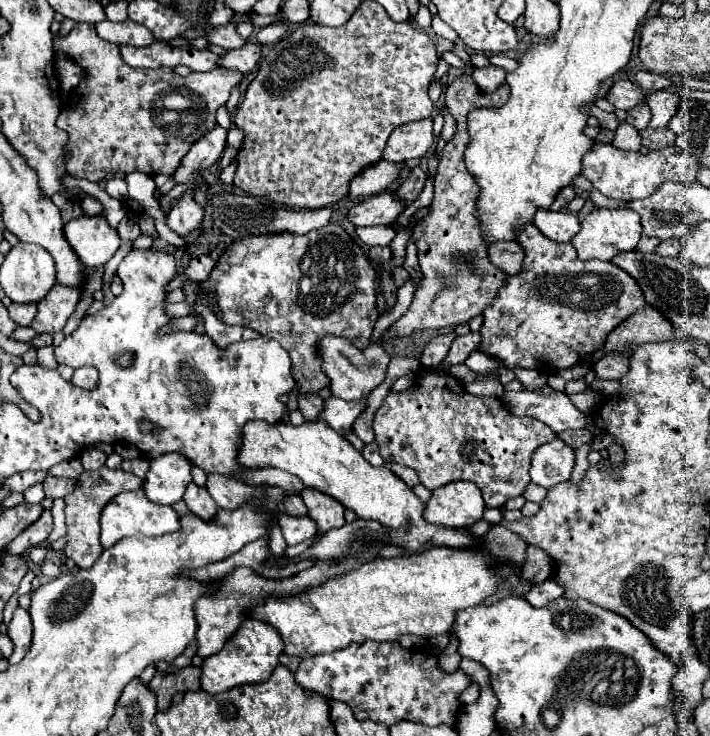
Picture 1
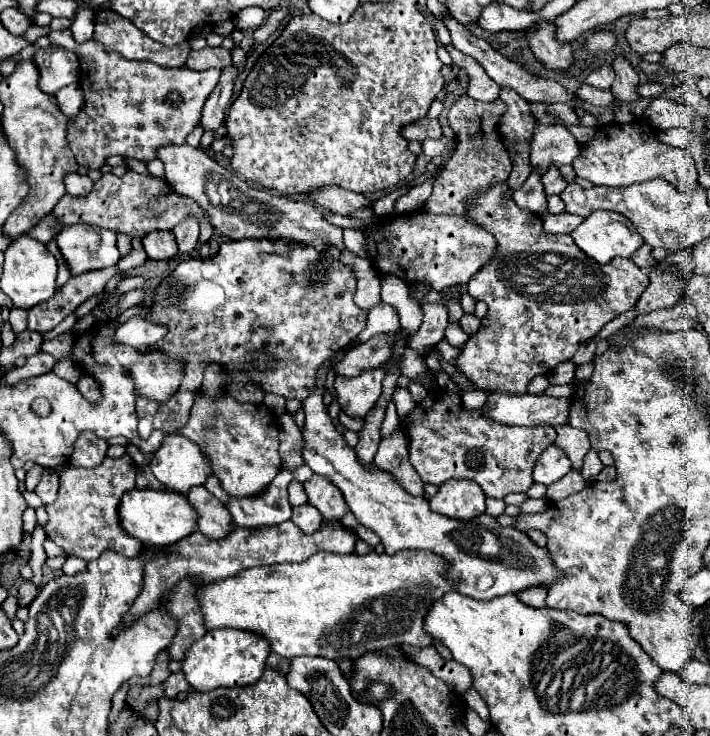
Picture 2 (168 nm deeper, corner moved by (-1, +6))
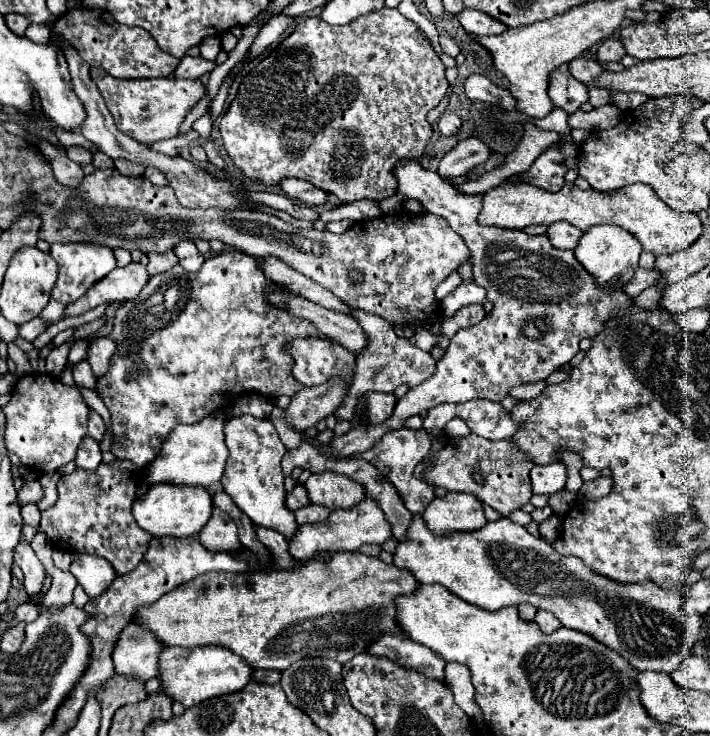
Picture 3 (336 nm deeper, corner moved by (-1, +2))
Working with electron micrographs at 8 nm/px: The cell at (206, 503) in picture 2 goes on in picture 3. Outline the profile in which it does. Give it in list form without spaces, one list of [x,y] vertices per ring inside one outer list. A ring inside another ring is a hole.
[[[214,508],[212,518],[200,532],[200,542],[212,552],[236,552],[242,548],[235,522],[218,508]]]

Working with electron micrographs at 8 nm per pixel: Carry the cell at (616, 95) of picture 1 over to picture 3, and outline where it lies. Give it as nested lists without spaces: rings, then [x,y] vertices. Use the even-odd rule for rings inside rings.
[[[574,58],[574,60],[570,60],[570,62],[568,62],[568,70],[570,70],[570,74],[572,74],[576,80],[584,82],[586,86],[590,86],[592,80],[594,80],[600,72],[604,72],[604,68],[602,68],[596,60],[586,60],[586,58]]]

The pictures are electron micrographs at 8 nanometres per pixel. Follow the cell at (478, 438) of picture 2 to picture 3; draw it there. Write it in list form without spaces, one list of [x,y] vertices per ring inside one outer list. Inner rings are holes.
[[[480,436],[448,438],[444,448],[432,460],[432,468],[424,472],[424,480],[432,486],[444,486],[452,492],[474,494],[480,502],[492,506],[500,516],[508,516],[520,510],[532,498],[532,486],[528,472],[532,462],[524,460],[510,440],[484,440]]]

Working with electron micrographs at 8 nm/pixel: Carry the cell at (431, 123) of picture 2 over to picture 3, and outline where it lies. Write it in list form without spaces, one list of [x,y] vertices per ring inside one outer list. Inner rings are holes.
[[[448,112],[448,114],[444,114],[442,118],[440,118],[442,122],[442,134],[444,136],[456,136],[458,132],[460,132],[460,118],[456,116],[456,114],[452,114],[452,112]]]

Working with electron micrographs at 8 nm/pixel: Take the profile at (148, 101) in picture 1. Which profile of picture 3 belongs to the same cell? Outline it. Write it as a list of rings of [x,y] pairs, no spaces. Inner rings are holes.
[[[94,70],[94,82],[98,88],[102,88],[102,96],[108,104],[110,114],[116,120],[118,130],[122,130],[126,136],[142,142],[142,144],[150,144],[156,140],[164,140],[164,138],[174,138],[180,132],[180,124],[184,122],[186,114],[190,112],[190,108],[204,96],[206,88],[202,86],[202,82],[198,80],[176,80],[176,78],[148,78],[148,80],[118,80],[112,78],[110,74],[98,74],[100,70]]]

